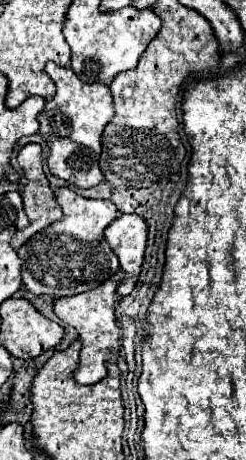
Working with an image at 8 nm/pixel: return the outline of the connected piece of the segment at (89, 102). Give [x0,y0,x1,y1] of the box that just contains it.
[38,62,114,188]

